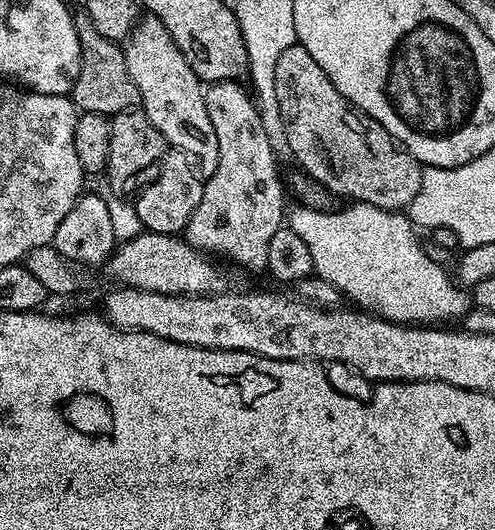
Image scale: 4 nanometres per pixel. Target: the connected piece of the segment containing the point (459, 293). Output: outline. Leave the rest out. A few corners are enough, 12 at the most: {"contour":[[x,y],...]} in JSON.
{"contour":[[343,207],[343,290],[395,324],[470,294],[398,210]]}

